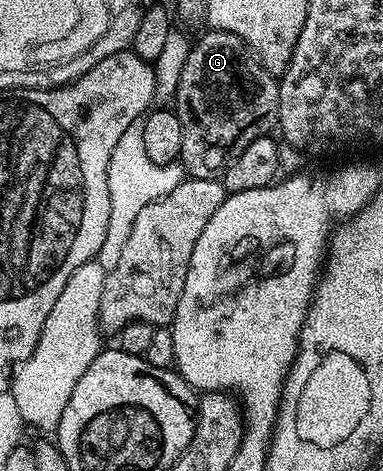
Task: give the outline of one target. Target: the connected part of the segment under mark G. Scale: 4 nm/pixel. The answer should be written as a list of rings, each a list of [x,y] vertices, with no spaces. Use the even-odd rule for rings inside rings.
[[[208,29],[207,34],[203,34],[199,39],[194,39],[193,45],[188,52],[188,58],[185,60],[185,66],[181,69],[180,83],[177,84],[175,96],[173,99],[173,109],[175,115],[181,120],[181,152],[179,153],[181,165],[190,177],[193,178],[213,178],[216,177],[226,167],[227,163],[243,151],[255,138],[261,138],[270,135],[276,129],[279,120],[279,83],[276,75],[271,74],[264,68],[247,49],[245,40],[241,36],[230,34],[224,30]]]

